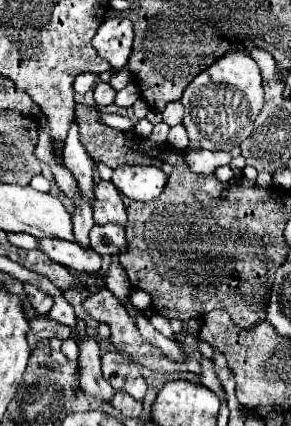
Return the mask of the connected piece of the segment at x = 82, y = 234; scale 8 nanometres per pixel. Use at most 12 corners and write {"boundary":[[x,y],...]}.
{"boundary":[[85,198],[73,214],[75,242],[89,250],[93,212]]}

